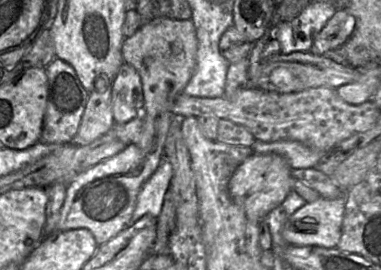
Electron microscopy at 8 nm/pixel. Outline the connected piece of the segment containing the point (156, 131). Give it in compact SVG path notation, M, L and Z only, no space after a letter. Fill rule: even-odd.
M153 19L141 25L132 36L125 38L122 47L123 60L137 70L142 84L144 101L142 115L145 123L141 141L138 144L126 146L119 153L81 172L67 183L55 231L87 229L92 233L99 246L131 224L138 194L163 159L164 144L173 118L171 108L177 96L184 91L192 77L196 66L197 45L196 29L191 19Z

